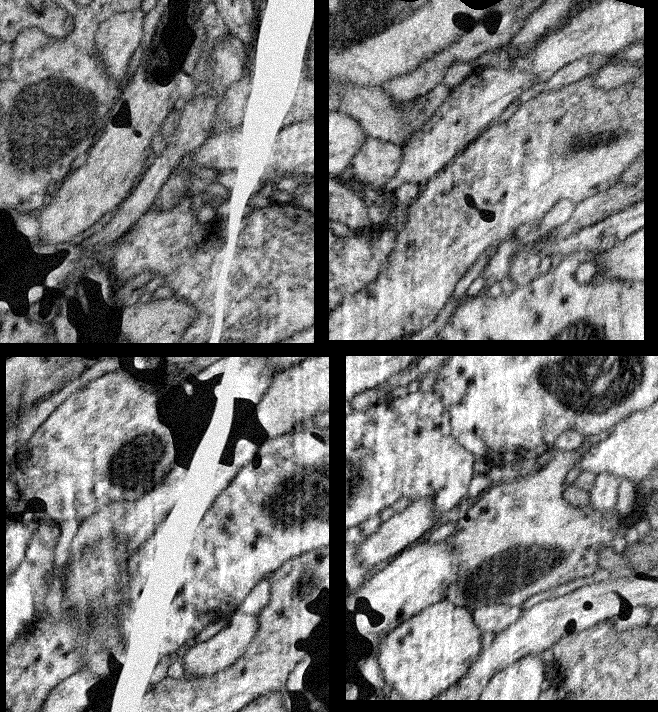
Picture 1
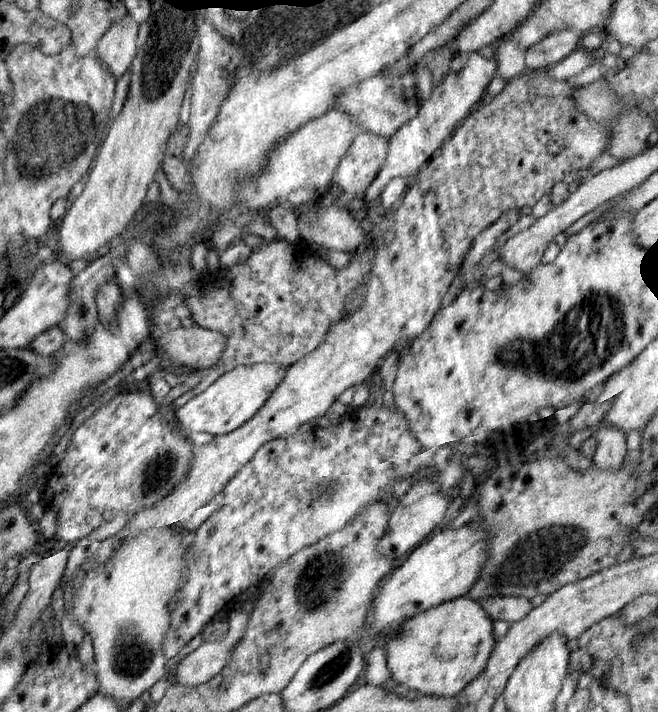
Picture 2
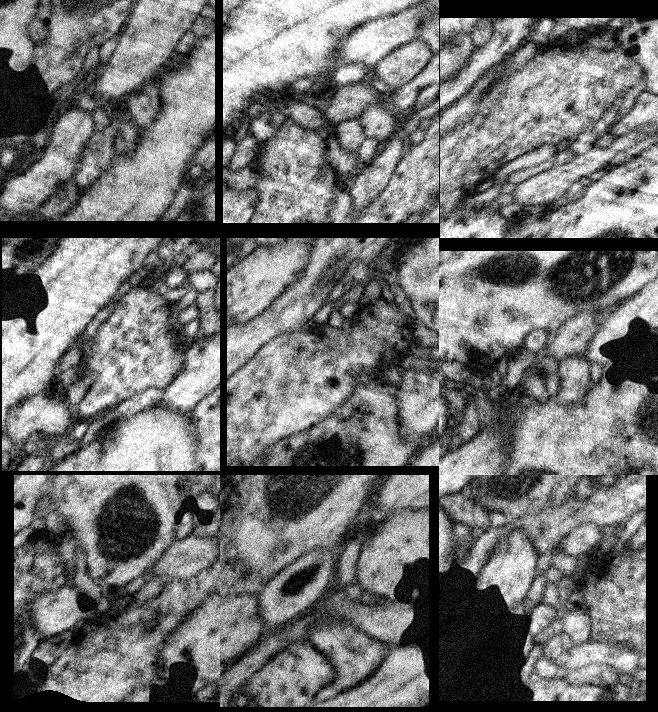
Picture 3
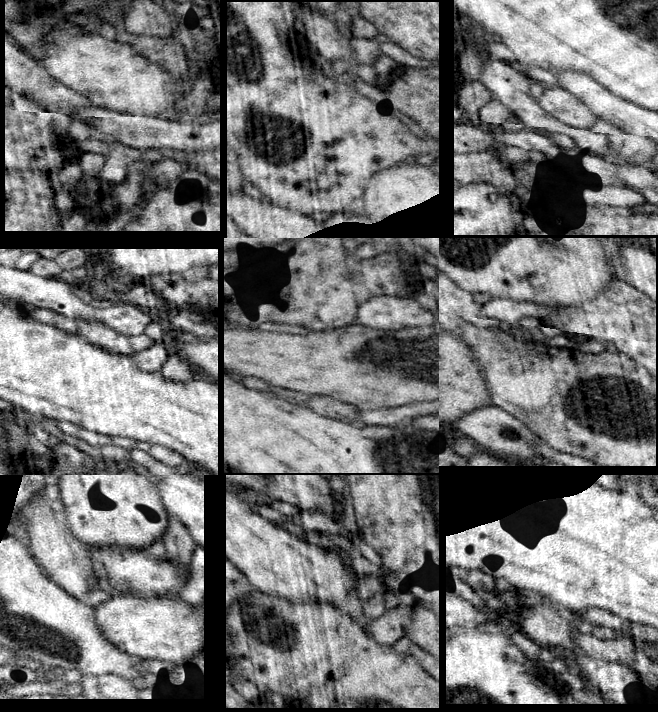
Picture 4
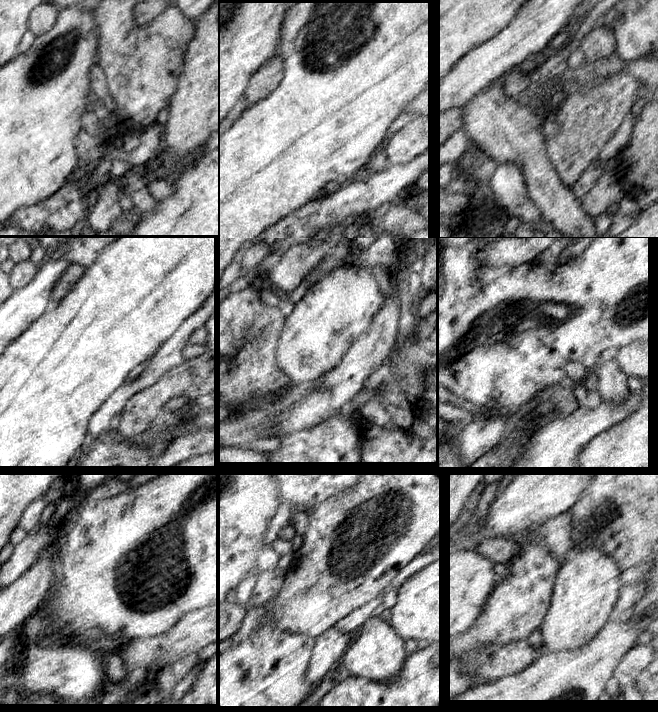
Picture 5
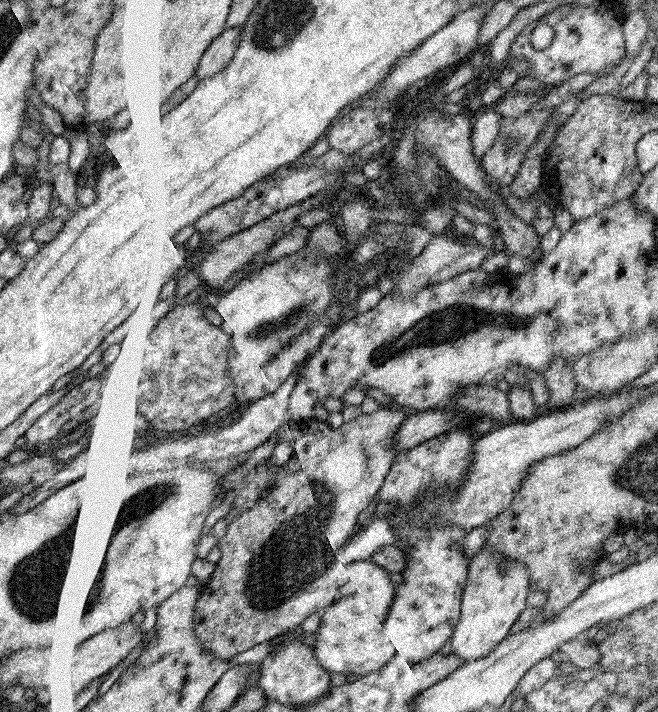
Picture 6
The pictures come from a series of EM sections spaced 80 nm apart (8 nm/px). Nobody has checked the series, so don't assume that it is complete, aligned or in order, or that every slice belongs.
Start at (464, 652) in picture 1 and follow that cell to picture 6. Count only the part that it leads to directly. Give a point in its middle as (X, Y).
(359, 633)

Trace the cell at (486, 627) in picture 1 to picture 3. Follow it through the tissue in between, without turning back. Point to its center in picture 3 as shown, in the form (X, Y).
(458, 508)

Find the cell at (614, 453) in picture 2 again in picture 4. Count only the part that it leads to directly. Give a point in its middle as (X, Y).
(391, 625)

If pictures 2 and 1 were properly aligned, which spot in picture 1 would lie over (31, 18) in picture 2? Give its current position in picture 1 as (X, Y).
(41, 2)

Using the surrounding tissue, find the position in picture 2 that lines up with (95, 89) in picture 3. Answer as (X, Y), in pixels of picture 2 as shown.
(63, 238)

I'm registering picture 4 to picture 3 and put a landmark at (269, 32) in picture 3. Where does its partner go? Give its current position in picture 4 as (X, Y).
(308, 449)

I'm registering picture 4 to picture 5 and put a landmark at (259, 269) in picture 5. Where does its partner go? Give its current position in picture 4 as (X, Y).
(130, 470)

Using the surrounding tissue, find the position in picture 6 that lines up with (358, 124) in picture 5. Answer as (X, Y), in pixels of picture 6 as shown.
(301, 107)

